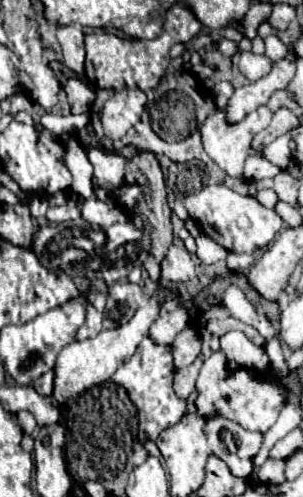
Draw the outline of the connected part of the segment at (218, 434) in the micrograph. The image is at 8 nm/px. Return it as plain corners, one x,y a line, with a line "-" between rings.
219,415
207,421
205,433
213,455
223,459
235,477
247,479
253,471
253,457
261,447
263,433
247,431

